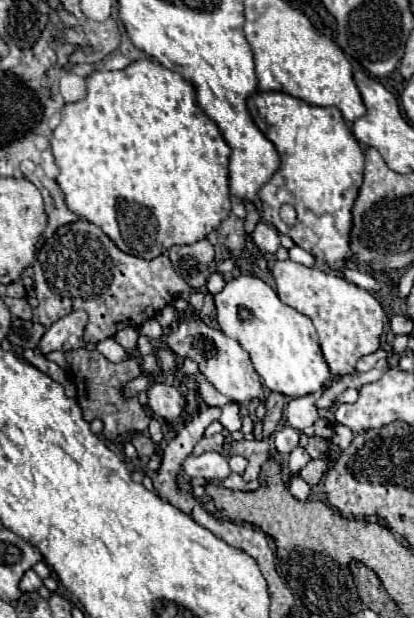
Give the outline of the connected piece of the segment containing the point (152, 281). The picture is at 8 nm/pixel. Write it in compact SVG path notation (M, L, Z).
M77 220L73 224L65 224L57 228L57 232L45 240L41 246L37 260L33 264L33 280L35 280L35 296L39 300L39 306L33 310L33 320L49 328L55 320L67 316L71 310L83 308L89 314L89 322L85 326L83 340L85 342L101 342L105 338L111 338L117 330L123 328L137 328L143 320L151 318L161 310L171 298L179 298L185 292L191 292L191 286L173 270L169 256L161 254L153 260L143 260L137 256L129 256L121 252L109 236L103 234L101 228L87 220Z

